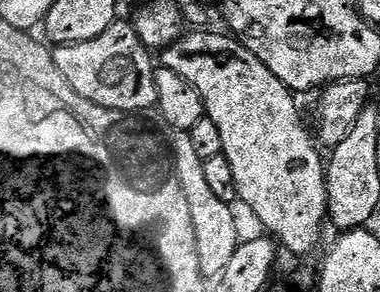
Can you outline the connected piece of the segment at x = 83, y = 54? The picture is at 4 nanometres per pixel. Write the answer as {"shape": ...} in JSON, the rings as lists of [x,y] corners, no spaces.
{"shape":[[[130,22],[111,23],[101,37],[56,46],[53,54],[57,69],[61,69],[61,77],[65,77],[71,88],[85,97],[85,101],[128,113],[144,113],[157,104],[156,64],[151,63],[152,52],[142,43]]]}

